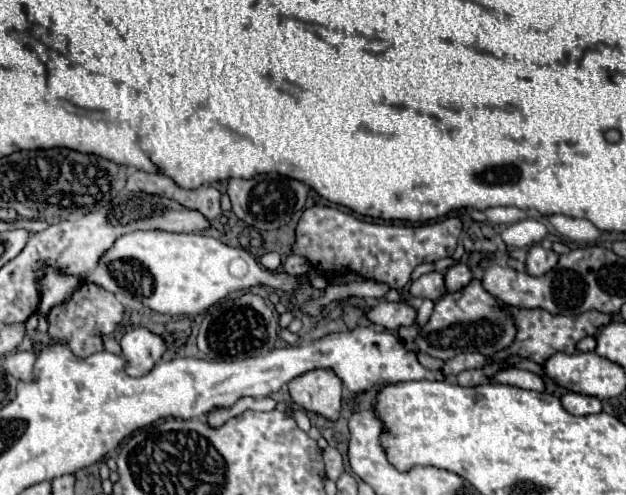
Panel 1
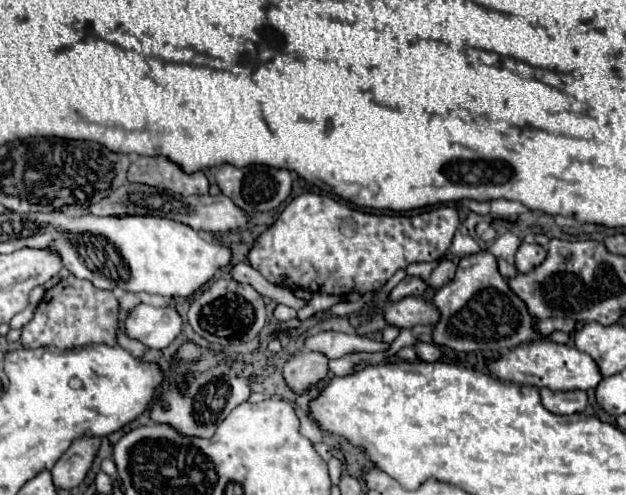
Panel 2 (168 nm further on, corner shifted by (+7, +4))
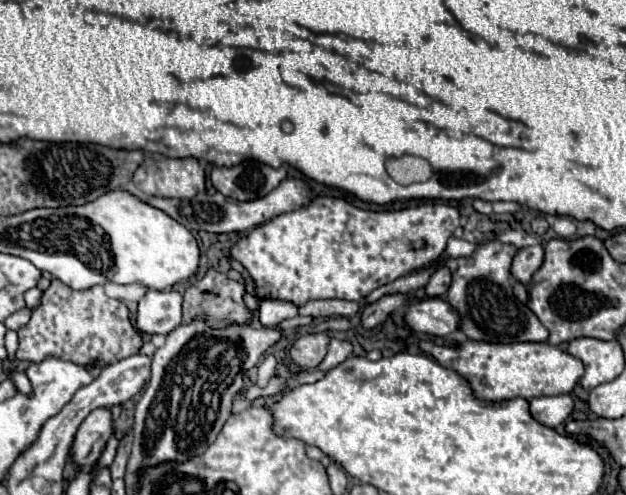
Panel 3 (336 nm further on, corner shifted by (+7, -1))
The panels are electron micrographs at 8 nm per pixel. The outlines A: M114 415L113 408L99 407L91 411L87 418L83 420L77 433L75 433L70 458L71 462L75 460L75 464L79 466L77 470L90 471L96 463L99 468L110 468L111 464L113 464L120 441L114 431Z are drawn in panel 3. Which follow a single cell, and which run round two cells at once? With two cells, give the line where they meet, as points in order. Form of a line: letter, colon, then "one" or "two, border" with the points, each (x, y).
A: two, border (114, 432), (104, 444), (97, 462)

